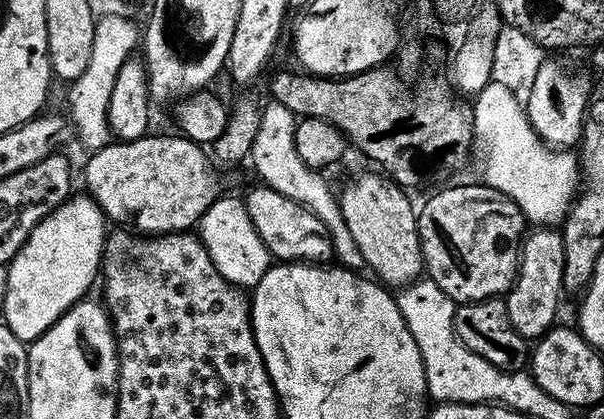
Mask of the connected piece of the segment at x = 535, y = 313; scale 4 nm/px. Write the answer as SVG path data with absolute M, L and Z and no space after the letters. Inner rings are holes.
M532 228L525 233L520 246L520 269L516 283L506 295L510 324L523 338L539 340L552 329L561 309L564 288L564 235L556 228Z

